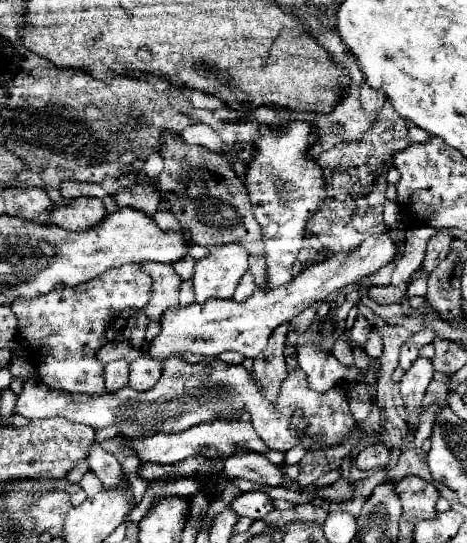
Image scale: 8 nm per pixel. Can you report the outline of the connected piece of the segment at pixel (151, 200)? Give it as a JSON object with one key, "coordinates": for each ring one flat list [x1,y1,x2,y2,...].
{"coordinates":[[147,179,147,185,137,185,133,189,127,189,127,191,121,191,117,195,117,203,121,207,133,207,133,209,141,209,145,211,149,217,155,215,157,211,157,205,161,201,161,195,157,193,155,185,151,179]]}

